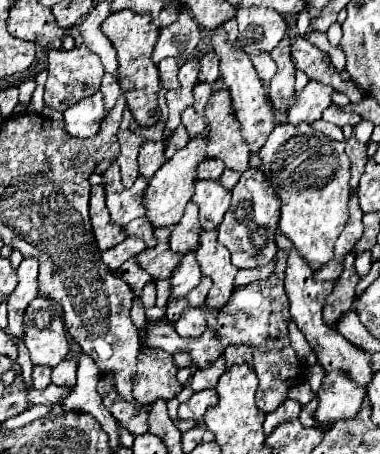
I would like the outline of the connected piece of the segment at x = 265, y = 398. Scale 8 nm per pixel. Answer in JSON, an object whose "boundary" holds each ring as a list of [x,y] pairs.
{"boundary":[[[278,250],[276,254],[276,268],[270,278],[264,280],[264,286],[252,290],[236,290],[232,298],[224,304],[222,310],[216,314],[216,328],[206,328],[200,338],[182,338],[172,330],[172,324],[166,322],[148,322],[148,336],[146,342],[150,342],[152,348],[162,348],[168,354],[186,352],[192,358],[192,366],[202,370],[214,364],[226,350],[226,346],[250,346],[254,350],[254,370],[260,380],[258,392],[256,392],[256,406],[262,412],[276,410],[286,398],[290,386],[294,386],[300,380],[302,366],[296,356],[296,352],[290,346],[288,336],[288,324],[290,324],[290,308],[288,308],[288,296],[284,290],[284,270],[286,270],[286,252]]]}

